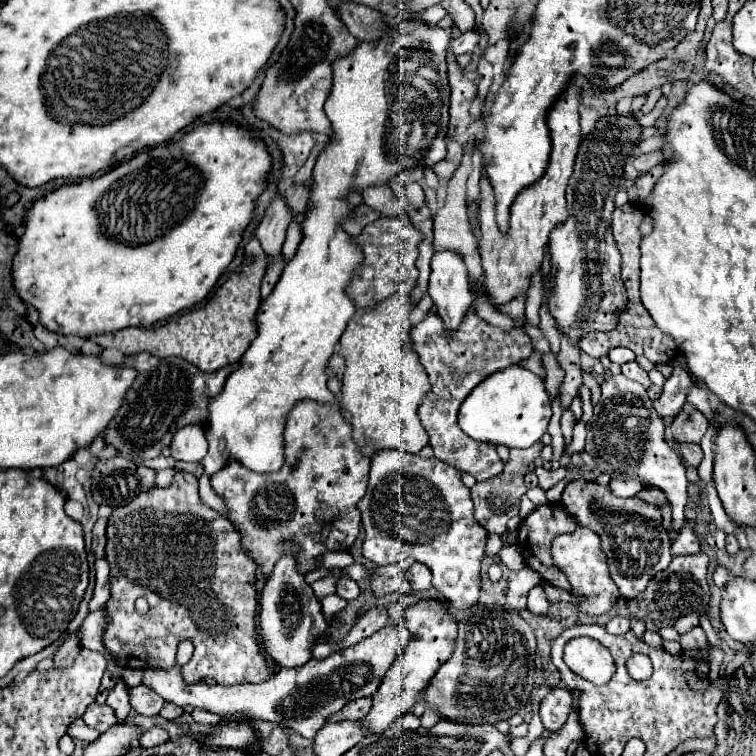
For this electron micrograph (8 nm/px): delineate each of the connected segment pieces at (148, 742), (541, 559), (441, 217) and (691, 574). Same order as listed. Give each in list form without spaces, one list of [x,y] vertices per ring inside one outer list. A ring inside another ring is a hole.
[[[153,726],[153,728],[149,728],[149,730],[139,738],[139,744],[141,744],[141,748],[153,748],[153,746],[159,746],[159,744],[163,744],[163,742],[167,742],[167,740],[169,740],[167,732],[165,732],[163,728],[159,728],[159,726]]]
[[[545,504],[545,506],[539,506],[533,514],[529,514],[521,526],[519,526],[519,544],[523,548],[523,556],[525,556],[525,562],[531,570],[535,570],[537,574],[541,574],[547,582],[551,582],[553,586],[559,586],[559,588],[565,588],[569,590],[569,582],[565,578],[565,574],[553,564],[553,556],[549,552],[549,544],[555,540],[555,536],[559,534],[569,534],[571,528],[577,528],[577,522],[575,518],[571,518],[565,508],[561,504]]]
[[[471,138],[467,142],[467,148],[465,148],[465,154],[463,154],[463,160],[461,160],[461,166],[453,172],[451,180],[449,180],[449,194],[447,194],[447,200],[445,200],[445,206],[437,212],[435,216],[435,226],[433,226],[433,232],[435,232],[435,240],[433,240],[433,246],[435,248],[449,248],[449,250],[463,250],[465,248],[465,266],[469,270],[469,284],[471,284],[471,292],[477,294],[477,284],[479,278],[483,276],[483,268],[481,268],[481,260],[479,260],[479,252],[477,252],[477,238],[473,236],[471,232],[471,222],[469,222],[469,216],[467,216],[467,204],[465,204],[465,184],[467,184],[467,178],[469,178],[469,172],[473,170],[475,166],[475,160],[479,158],[479,154],[475,152],[475,140]]]
[[[703,552],[693,554],[693,556],[675,556],[673,562],[669,564],[669,568],[665,568],[665,572],[659,572],[649,582],[645,592],[641,592],[641,596],[629,600],[631,616],[633,618],[651,618],[655,622],[669,624],[669,622],[677,620],[679,616],[705,610],[709,596],[711,596],[709,584],[707,584],[707,564],[709,564],[709,558]]]

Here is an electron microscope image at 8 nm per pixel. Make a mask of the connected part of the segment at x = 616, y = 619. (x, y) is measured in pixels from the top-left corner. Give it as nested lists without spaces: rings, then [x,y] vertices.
[[[613,616],[609,622],[607,622],[607,632],[611,634],[625,634],[629,632],[629,618],[623,618],[623,616]]]

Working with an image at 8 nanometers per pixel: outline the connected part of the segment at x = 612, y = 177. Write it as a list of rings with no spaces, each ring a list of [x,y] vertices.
[[[609,116],[601,118],[595,126],[595,132],[587,136],[575,160],[575,172],[567,184],[567,220],[563,226],[555,228],[549,238],[549,254],[551,254],[551,296],[549,296],[549,312],[557,322],[557,330],[573,344],[579,342],[581,336],[595,330],[613,330],[617,326],[619,312],[625,304],[625,288],[621,284],[621,254],[613,242],[611,234],[611,212],[615,208],[613,198],[623,184],[623,164],[629,160],[631,152],[637,148],[635,142],[641,134],[639,122],[633,116]]]

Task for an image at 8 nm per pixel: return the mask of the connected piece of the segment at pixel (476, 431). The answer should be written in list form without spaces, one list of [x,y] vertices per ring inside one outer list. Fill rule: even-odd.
[[[517,364],[489,376],[489,380],[483,380],[477,388],[473,388],[461,404],[457,416],[461,430],[469,438],[493,446],[505,446],[509,450],[533,446],[547,432],[549,420],[551,400],[545,390],[545,380],[535,376],[531,370],[519,368]]]

